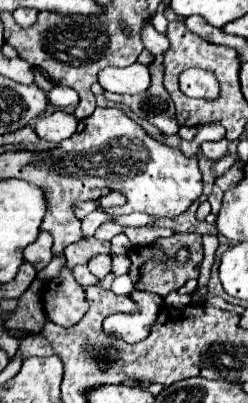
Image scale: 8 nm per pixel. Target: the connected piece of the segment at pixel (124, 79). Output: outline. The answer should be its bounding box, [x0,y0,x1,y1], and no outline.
[100,62,150,96]

